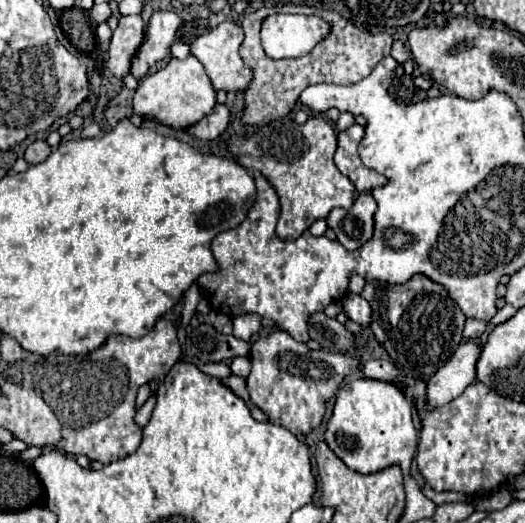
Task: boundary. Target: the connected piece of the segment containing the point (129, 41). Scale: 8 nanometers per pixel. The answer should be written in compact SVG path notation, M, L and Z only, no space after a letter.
M122 16L118 28L112 32L108 48L108 70L124 78L130 72L132 56L136 54L140 42L144 40L144 22L140 16Z

